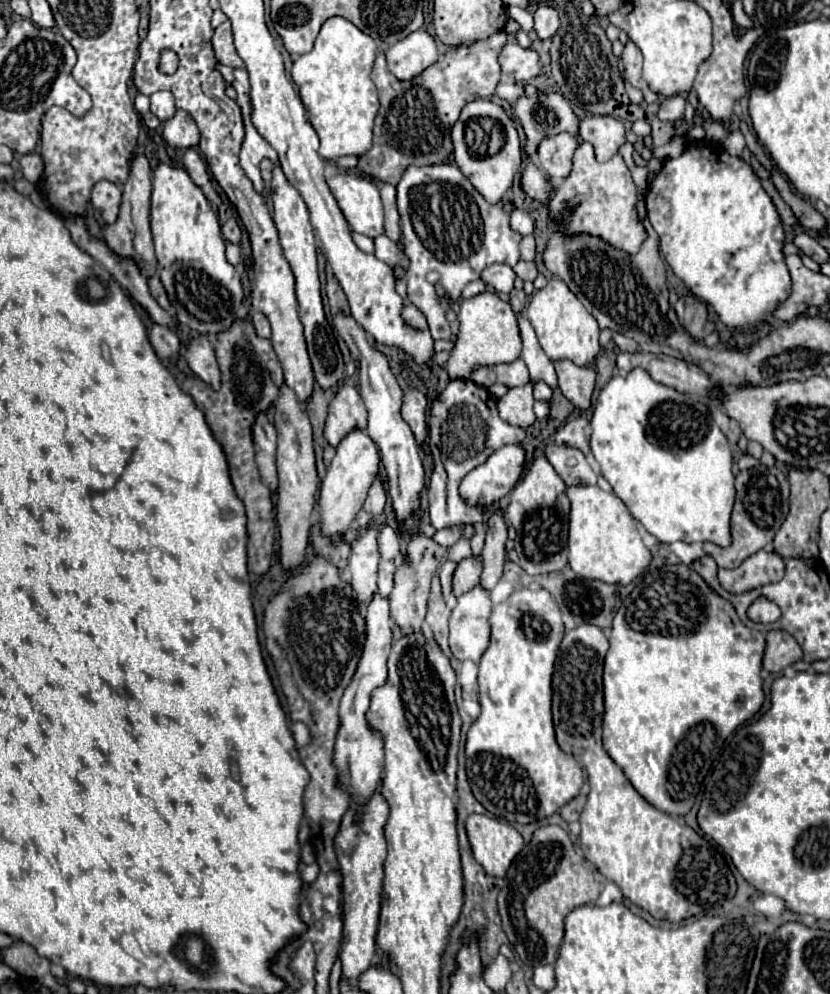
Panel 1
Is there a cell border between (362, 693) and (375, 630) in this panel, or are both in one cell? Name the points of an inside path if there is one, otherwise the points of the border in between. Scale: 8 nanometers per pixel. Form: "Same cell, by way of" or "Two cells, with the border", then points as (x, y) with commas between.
Same cell, by way of (373, 678)

